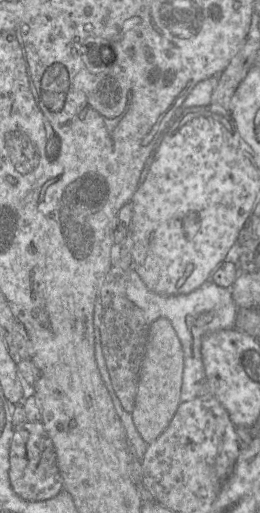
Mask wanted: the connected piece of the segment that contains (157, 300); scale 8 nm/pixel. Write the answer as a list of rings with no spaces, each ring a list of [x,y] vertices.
[[[131,269],[128,273],[126,295],[130,301],[143,311],[148,326],[162,317],[171,322],[184,351],[180,401],[183,403],[195,399],[206,382],[206,373],[201,354],[204,336],[212,332],[235,327],[238,306],[235,304],[231,290],[208,280],[198,289],[188,294],[161,295],[148,289],[135,269]]]

